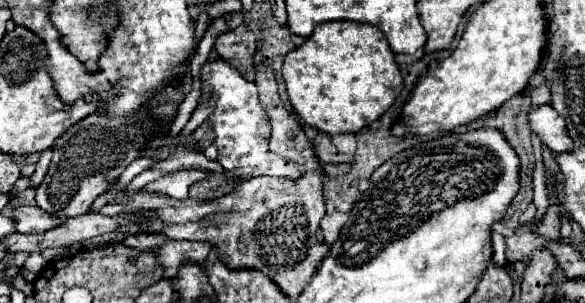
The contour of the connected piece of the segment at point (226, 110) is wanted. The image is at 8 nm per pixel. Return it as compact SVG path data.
M227 60L207 62L203 66L201 74L201 86L203 86L203 98L201 102L207 102L209 98L215 100L217 108L209 116L209 122L213 124L215 132L215 146L219 150L219 164L223 170L233 172L239 180L249 180L255 176L275 176L275 178L287 178L297 180L301 176L301 170L295 162L281 158L269 150L269 116L259 104L257 86L253 82L247 82L239 70L235 70Z

